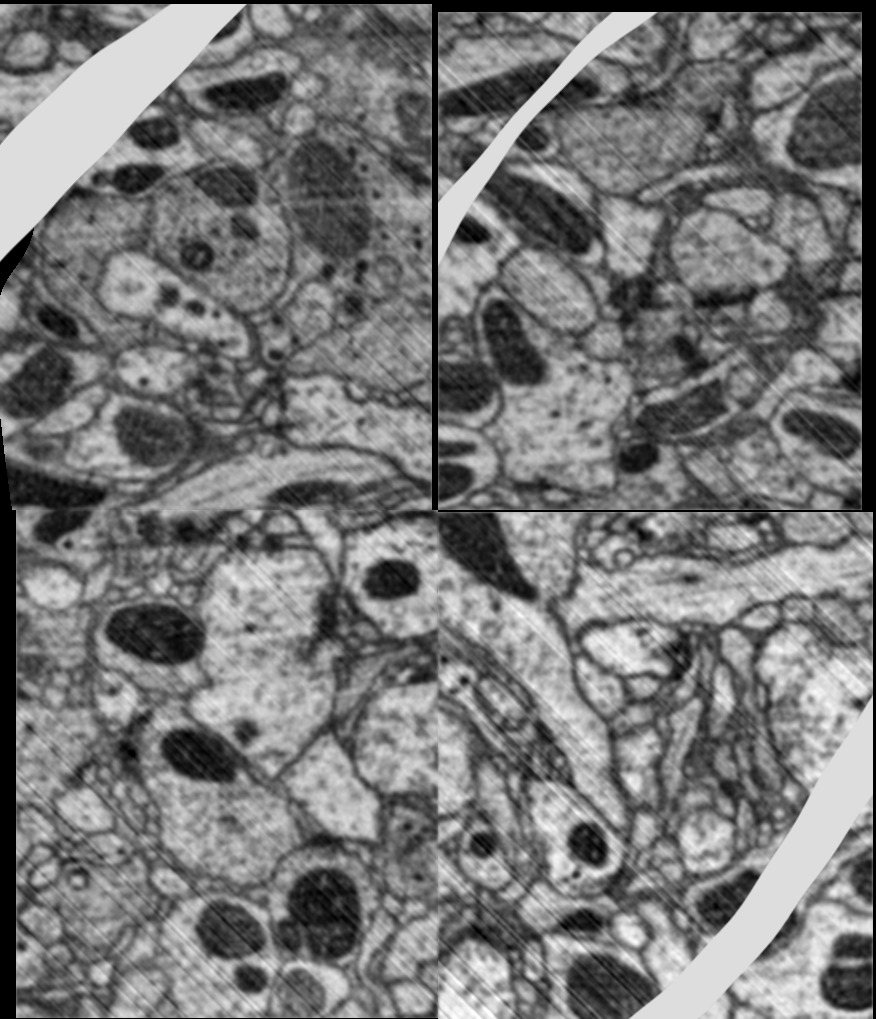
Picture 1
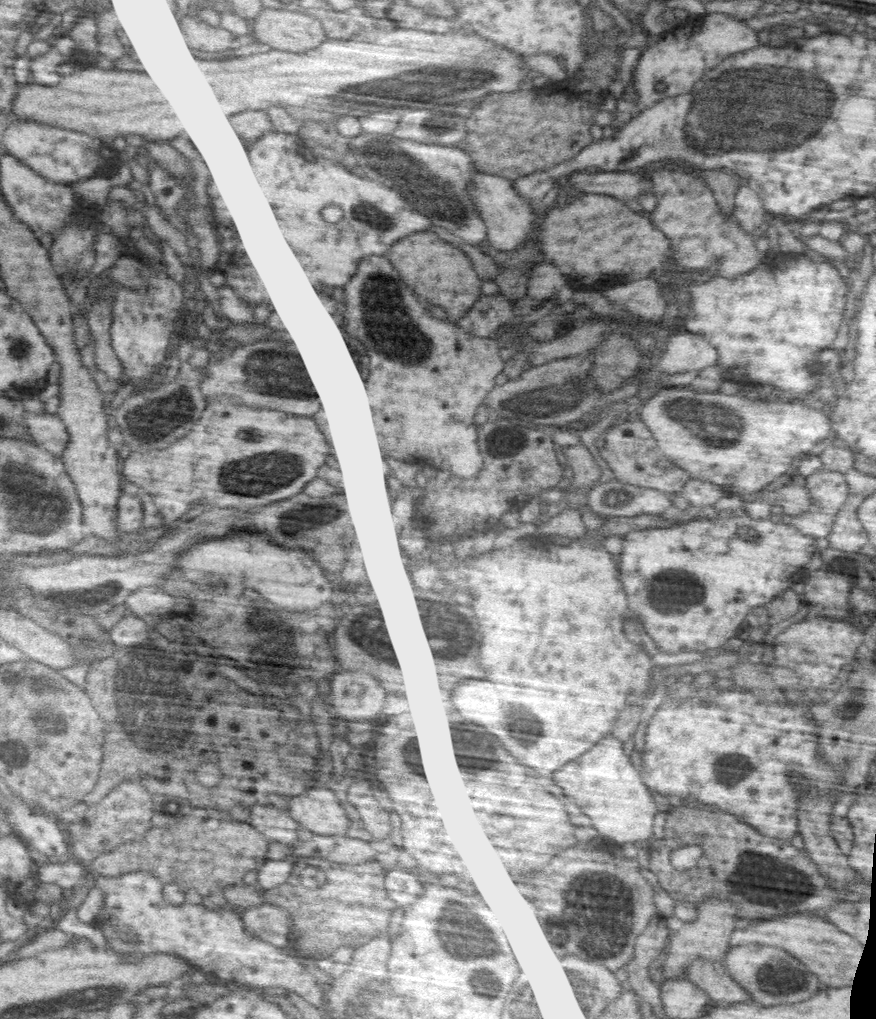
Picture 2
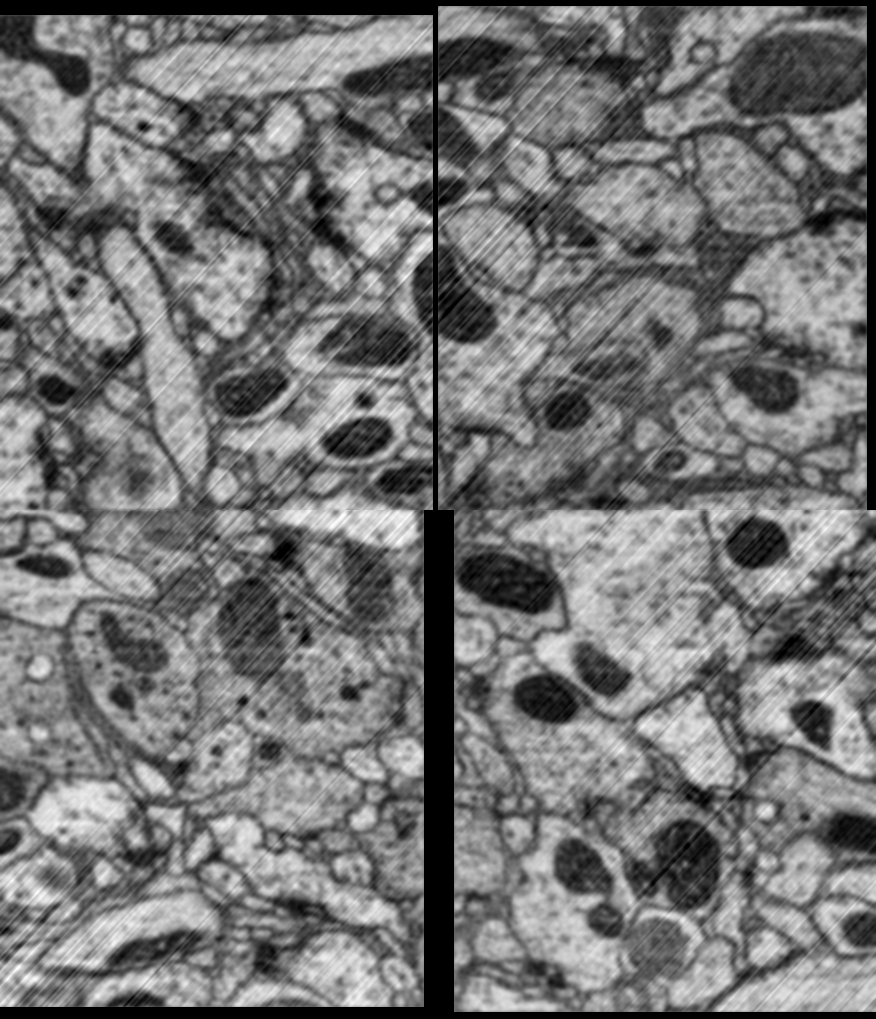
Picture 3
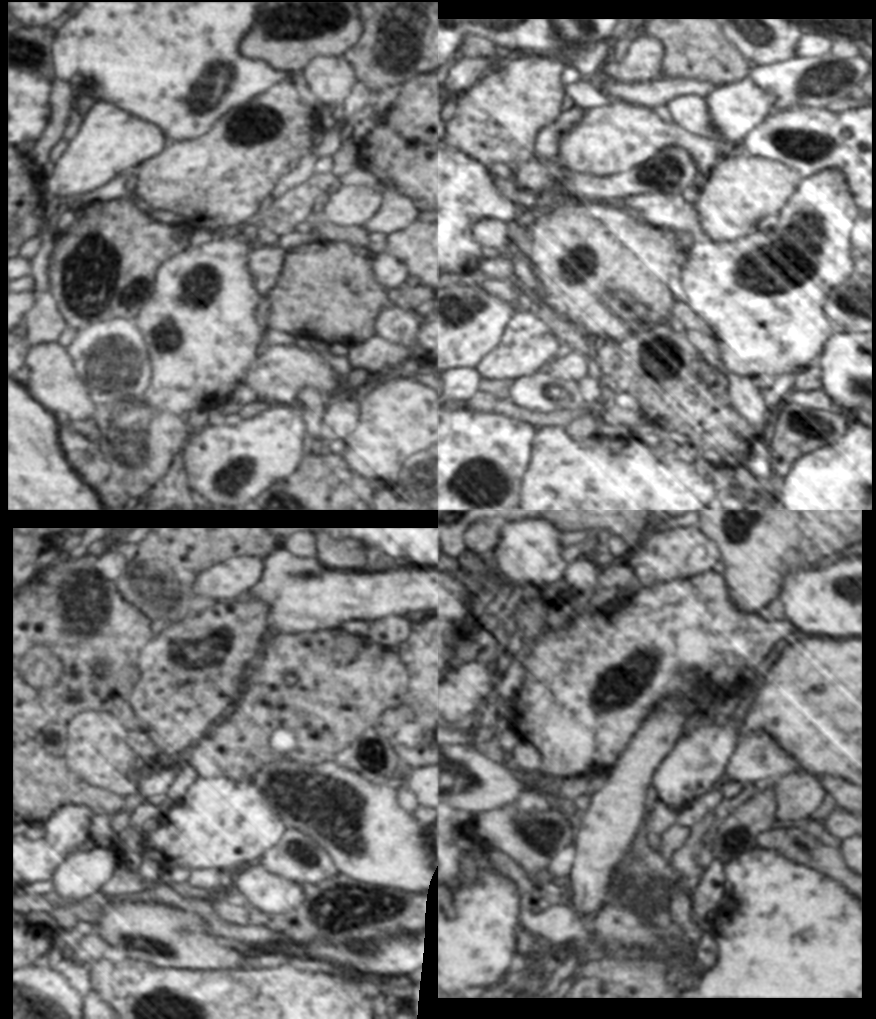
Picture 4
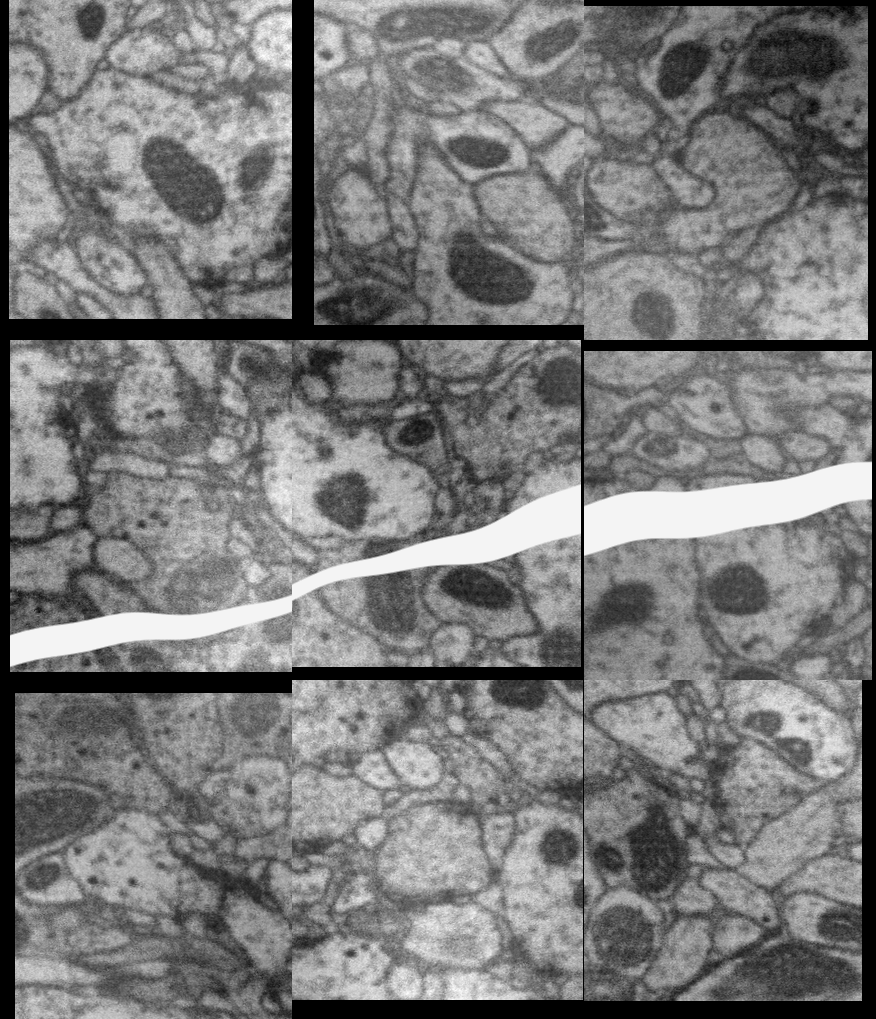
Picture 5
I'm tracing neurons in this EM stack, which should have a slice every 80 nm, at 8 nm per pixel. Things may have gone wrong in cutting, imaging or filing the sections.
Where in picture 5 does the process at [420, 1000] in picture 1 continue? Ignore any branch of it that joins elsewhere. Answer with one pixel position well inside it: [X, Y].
[733, 934]

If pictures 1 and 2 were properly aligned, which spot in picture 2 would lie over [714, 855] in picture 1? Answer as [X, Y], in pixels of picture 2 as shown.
[147, 368]

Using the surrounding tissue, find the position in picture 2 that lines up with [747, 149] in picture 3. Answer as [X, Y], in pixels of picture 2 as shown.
[700, 184]

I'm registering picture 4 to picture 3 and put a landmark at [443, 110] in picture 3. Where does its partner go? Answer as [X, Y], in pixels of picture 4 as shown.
[812, 65]

